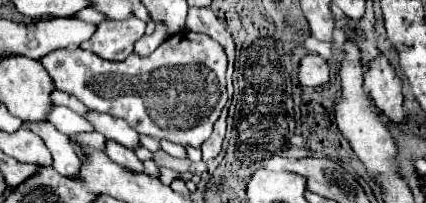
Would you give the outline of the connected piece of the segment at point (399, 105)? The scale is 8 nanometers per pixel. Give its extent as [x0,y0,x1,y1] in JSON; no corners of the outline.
[363,54,403,122]

